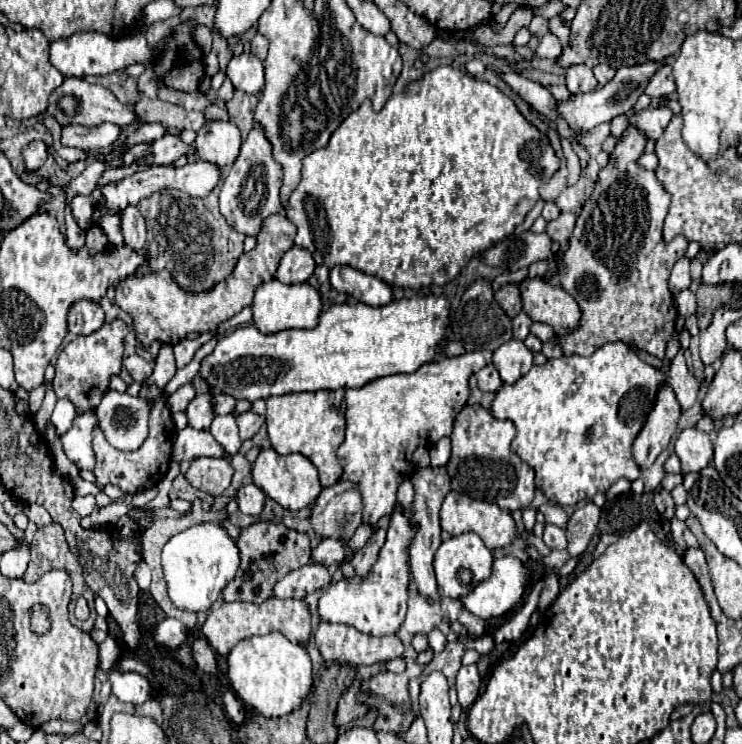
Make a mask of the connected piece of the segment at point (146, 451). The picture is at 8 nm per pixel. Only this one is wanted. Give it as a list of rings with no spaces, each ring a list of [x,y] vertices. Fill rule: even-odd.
[[[145,387],[139,393],[139,397],[147,397],[147,399],[153,401],[153,409],[151,409],[151,415],[149,415],[149,437],[145,439],[145,443],[137,451],[125,453],[125,451],[113,449],[107,443],[107,439],[103,437],[101,429],[95,427],[93,449],[95,449],[95,455],[97,455],[97,465],[93,469],[93,475],[95,475],[95,485],[99,487],[99,491],[103,491],[103,487],[111,483],[111,485],[117,485],[123,491],[133,495],[133,493],[139,493],[143,489],[155,487],[165,477],[165,473],[169,469],[169,461],[171,461],[171,449],[173,449],[173,439],[175,439],[175,425],[173,425],[167,401],[161,399],[159,395],[161,395],[161,389],[157,389],[157,387]]]

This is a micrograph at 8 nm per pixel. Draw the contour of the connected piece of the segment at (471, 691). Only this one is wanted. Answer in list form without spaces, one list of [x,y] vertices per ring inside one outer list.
[[[463,665],[457,673],[457,693],[459,693],[459,703],[463,709],[469,709],[473,705],[473,701],[479,695],[479,673],[477,673],[477,665]]]

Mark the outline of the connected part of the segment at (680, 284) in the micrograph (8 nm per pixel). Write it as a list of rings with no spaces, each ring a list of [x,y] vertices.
[[[683,257],[675,263],[671,277],[669,277],[669,291],[675,297],[679,291],[687,289],[691,285],[691,277],[689,277],[689,259]]]

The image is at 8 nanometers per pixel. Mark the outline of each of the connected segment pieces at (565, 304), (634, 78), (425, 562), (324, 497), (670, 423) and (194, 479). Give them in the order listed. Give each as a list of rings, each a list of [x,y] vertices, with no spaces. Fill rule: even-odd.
[[[527,277],[519,283],[519,291],[529,319],[551,325],[557,335],[575,329],[579,323],[579,305],[563,287],[555,287],[539,277]]]
[[[649,61],[649,63],[633,65],[633,67],[619,67],[617,73],[615,73],[615,77],[613,77],[607,85],[603,85],[603,87],[591,91],[591,93],[577,93],[577,95],[573,95],[569,101],[559,103],[557,109],[559,109],[561,115],[567,119],[567,123],[571,125],[573,131],[591,131],[591,129],[597,127],[599,123],[607,123],[607,121],[611,121],[613,117],[623,115],[623,113],[627,113],[629,109],[633,109],[633,105],[637,103],[639,95],[645,91],[649,79],[655,75],[655,71],[657,71],[661,65],[665,65],[665,61],[661,61],[661,63],[651,63],[651,61]]]
[[[427,467],[427,469],[417,469],[411,475],[411,483],[415,487],[415,501],[413,501],[413,509],[411,509],[411,519],[415,525],[419,525],[415,539],[411,541],[409,547],[409,563],[411,563],[411,575],[413,575],[413,583],[417,587],[417,591],[429,601],[435,603],[439,601],[439,593],[437,593],[437,583],[435,583],[435,573],[433,573],[433,555],[437,551],[437,547],[441,545],[441,527],[439,527],[439,509],[441,503],[445,499],[445,495],[451,491],[451,483],[449,483],[449,475],[445,471],[445,467]]]
[[[337,481],[321,491],[311,507],[311,527],[317,537],[349,541],[361,525],[361,497],[351,481]]]
[[[663,385],[655,407],[651,409],[639,437],[633,443],[633,459],[639,469],[647,469],[653,465],[657,455],[669,445],[671,435],[677,429],[677,419],[681,415],[681,407],[675,399],[675,393],[669,385]]]
[[[197,457],[191,461],[191,467],[185,473],[185,479],[195,489],[209,493],[213,497],[221,495],[233,477],[233,467],[229,459],[223,457]]]

